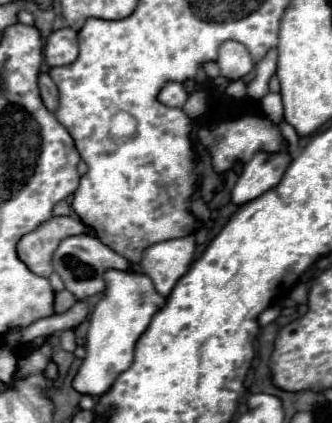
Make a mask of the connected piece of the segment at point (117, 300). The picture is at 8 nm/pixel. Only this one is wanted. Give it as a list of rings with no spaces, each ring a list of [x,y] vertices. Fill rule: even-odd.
[[[133,265],[125,271],[107,269],[103,277],[105,295],[91,313],[87,331],[87,355],[77,377],[73,379],[73,387],[83,395],[103,395],[119,377],[119,373],[129,369],[137,339],[151,323],[151,317],[165,305],[165,299],[155,291],[153,281],[145,273],[137,273]]]

